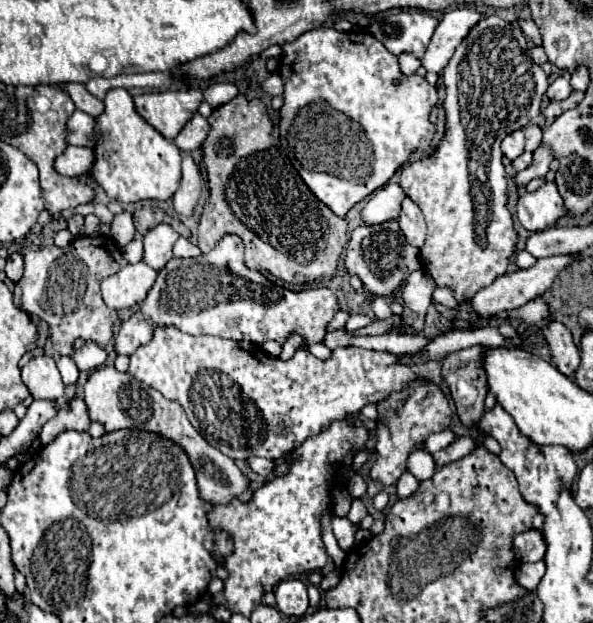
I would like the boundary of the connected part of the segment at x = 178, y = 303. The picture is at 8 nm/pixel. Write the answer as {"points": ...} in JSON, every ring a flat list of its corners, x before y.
{"points":[[226,235,208,255,200,255,194,259,172,259,166,263,166,267,158,273,158,279,154,287,150,289,146,301,142,303,140,311,136,311,130,319,126,319,114,339,114,351,118,355,132,355,140,345,148,343,152,339,152,325,174,325,184,333,190,335,218,335,234,341,250,341,250,343,266,343,270,339,284,343,292,331,298,331,304,335,304,345,320,343,326,335,324,325,334,319,334,315,340,311,340,303,334,291,326,287,308,289,308,291,288,291,272,281,268,281,258,271,252,271,244,263,244,243,236,235]]}

